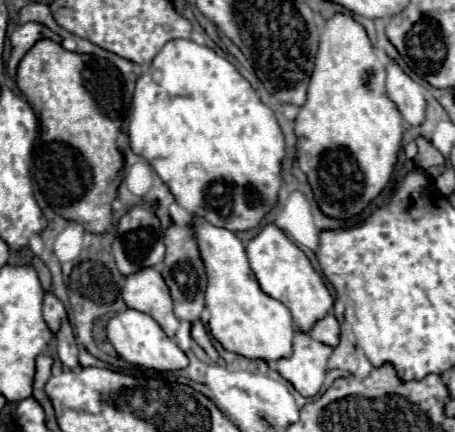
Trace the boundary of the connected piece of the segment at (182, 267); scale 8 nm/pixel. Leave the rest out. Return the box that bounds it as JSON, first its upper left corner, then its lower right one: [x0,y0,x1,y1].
[161,224,207,322]

